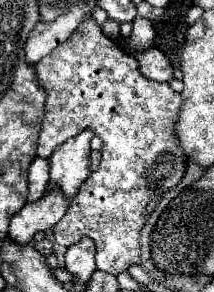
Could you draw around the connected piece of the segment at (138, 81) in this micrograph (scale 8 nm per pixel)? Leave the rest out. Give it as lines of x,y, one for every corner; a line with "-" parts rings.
94,16
74,30
74,36
60,44
50,56
36,64
38,84
46,90
46,108
42,118
42,128
38,136
36,155
48,159
54,150
66,140
90,128
102,140
102,158
98,168
86,178
82,188
76,192
66,216
54,226
54,240
62,246
76,244
82,236
90,236
96,242
96,266
108,274
118,276
130,264
140,262
138,236
146,224
148,214
160,202
164,192
180,182
186,170
186,156
174,142
174,120
178,118
180,94
170,88
168,82
154,82
140,74
134,56
118,48
110,40

